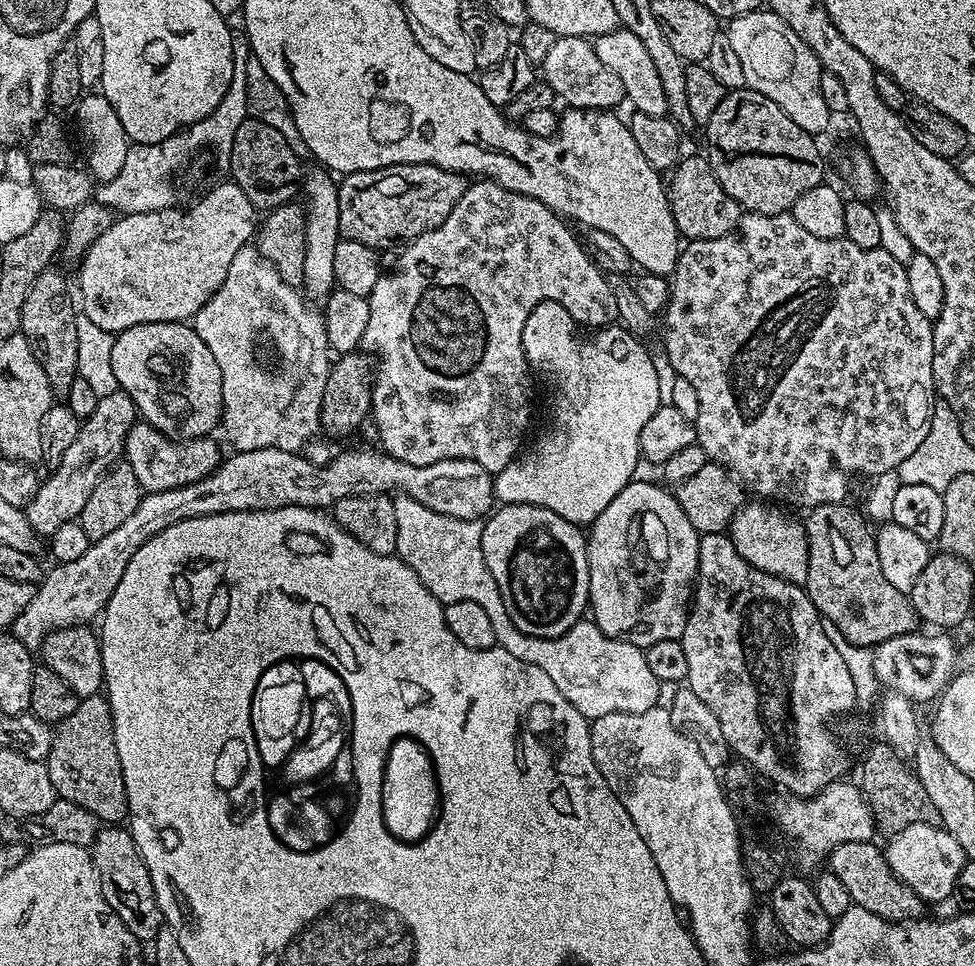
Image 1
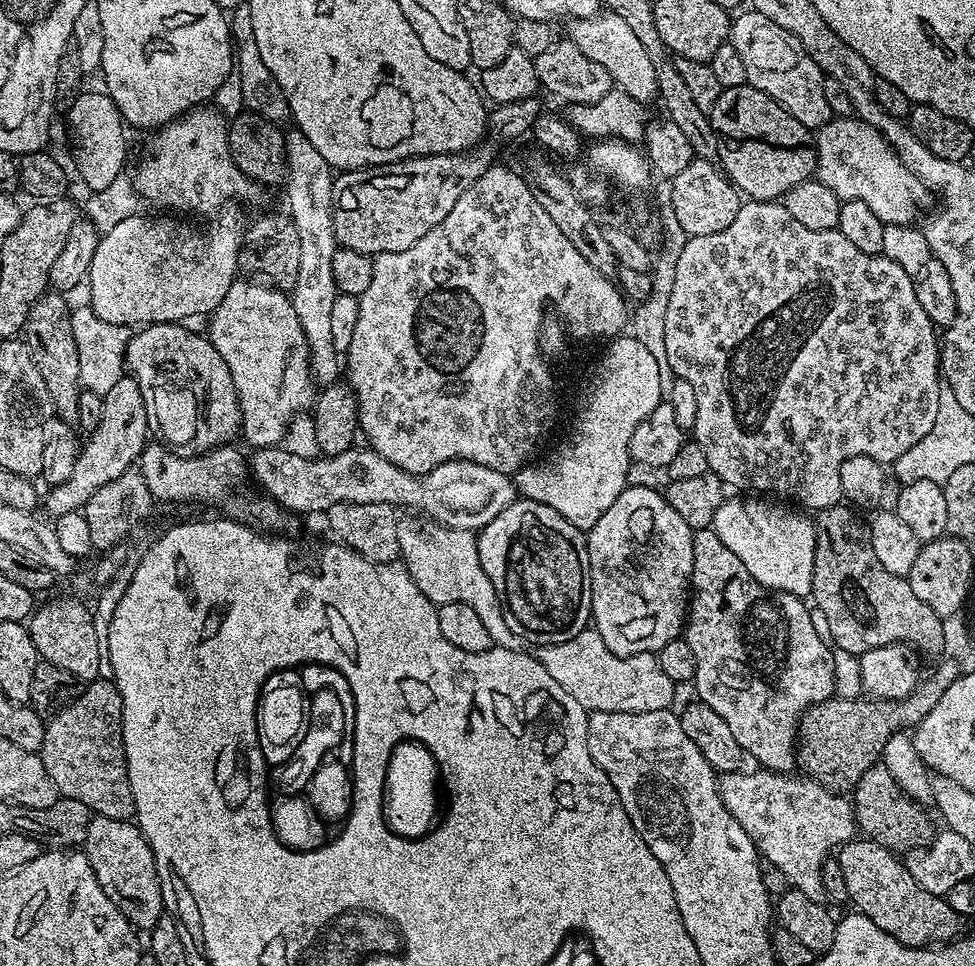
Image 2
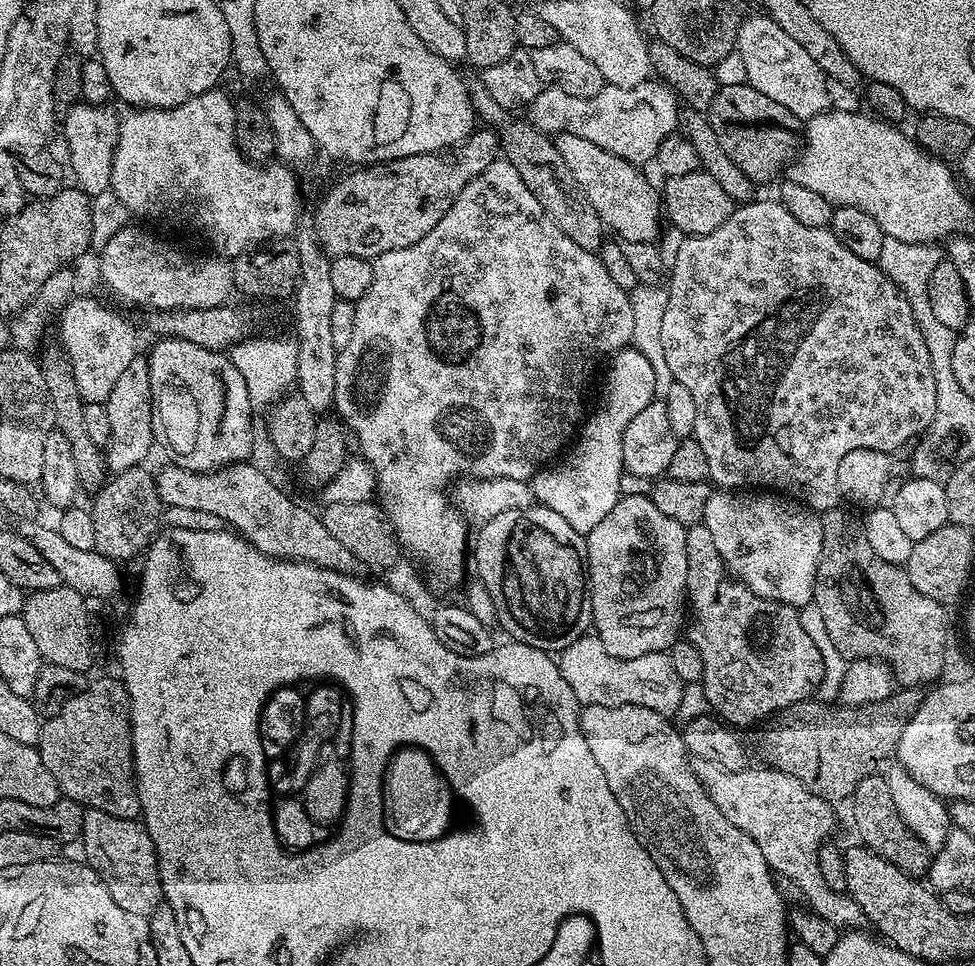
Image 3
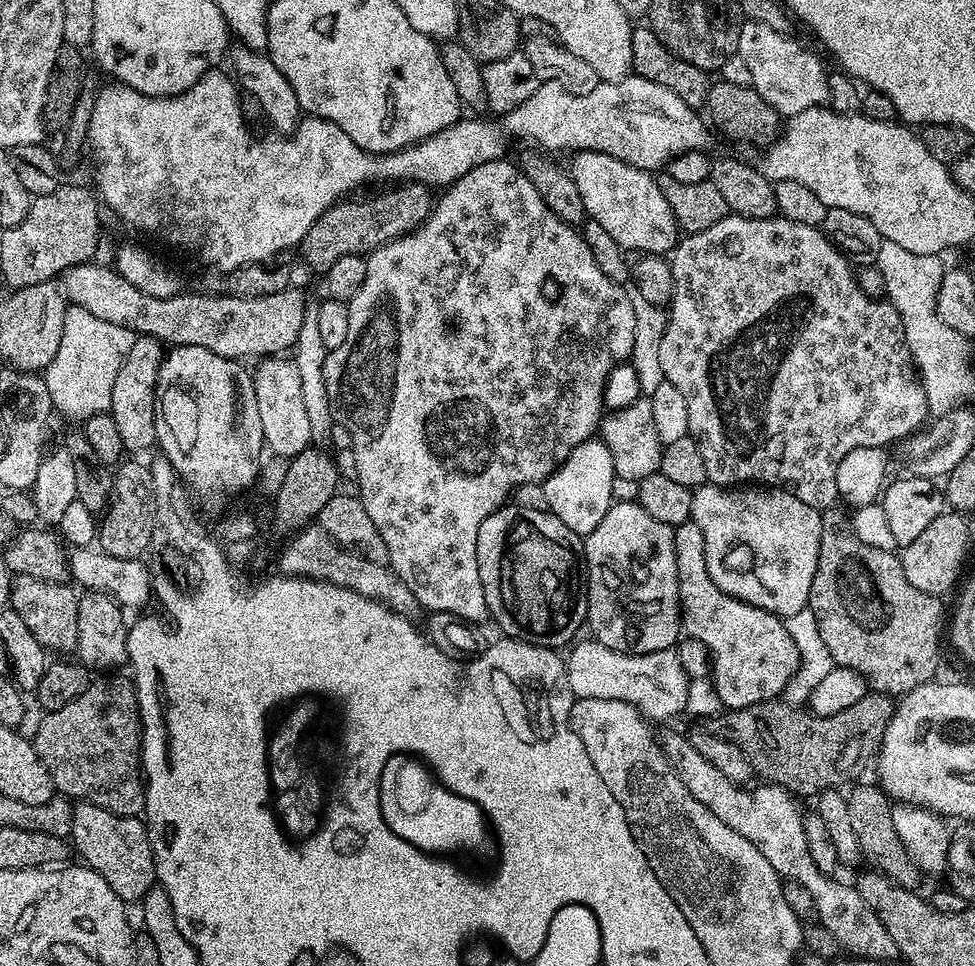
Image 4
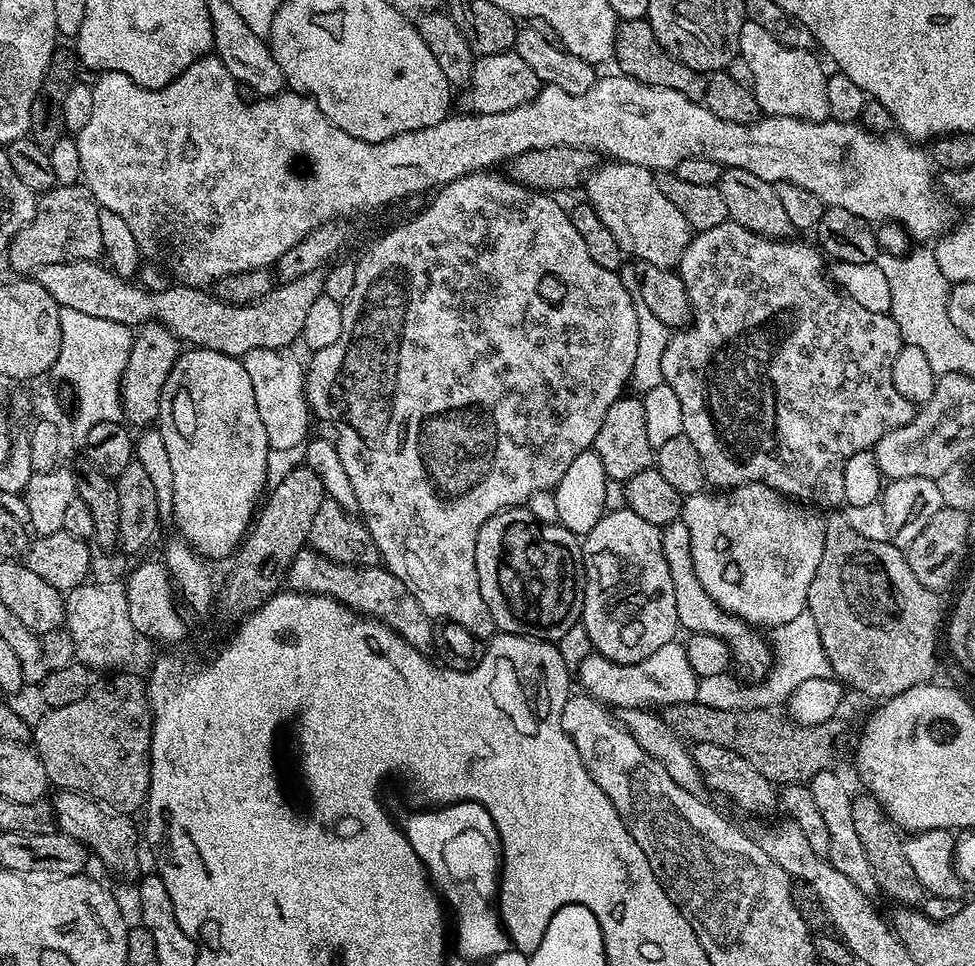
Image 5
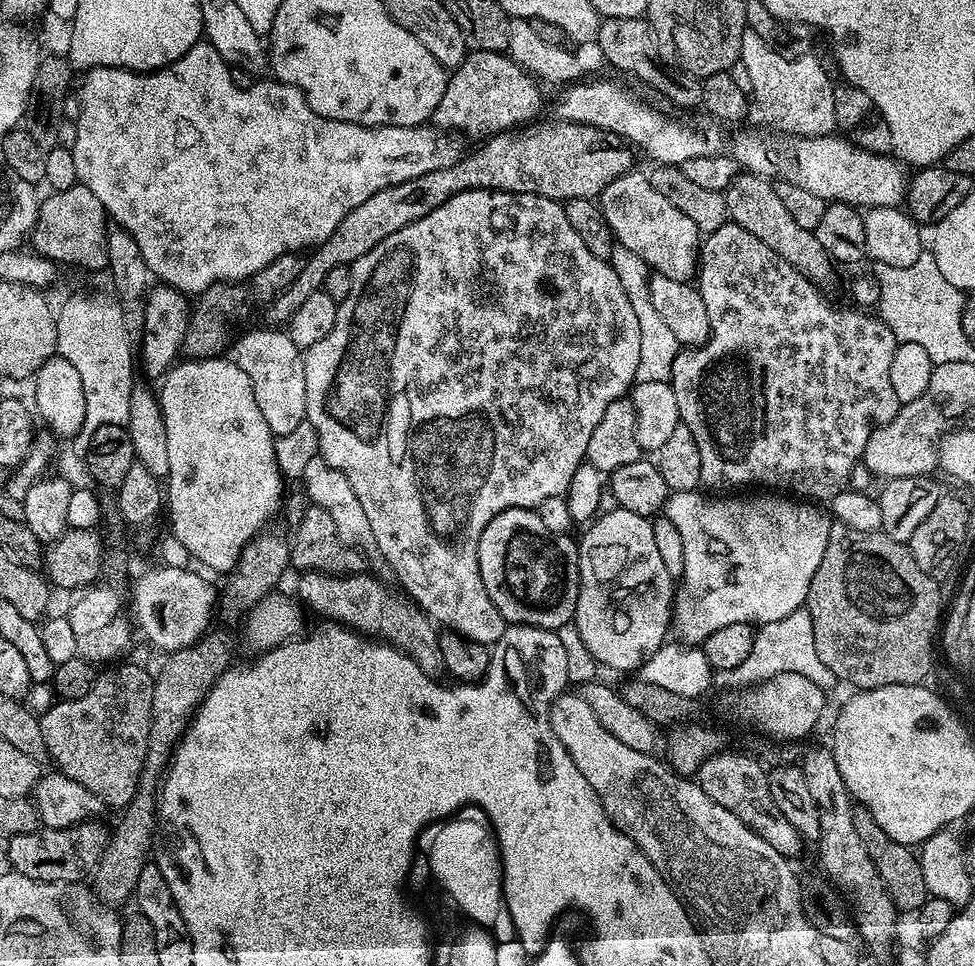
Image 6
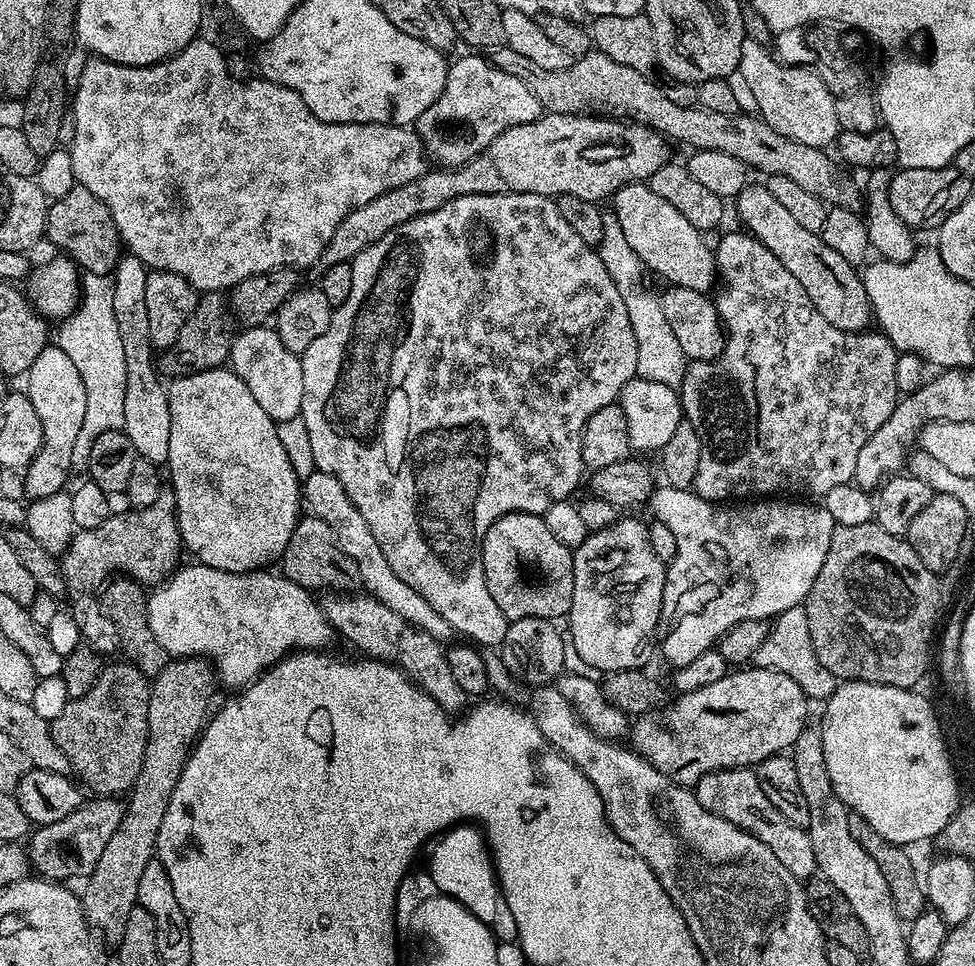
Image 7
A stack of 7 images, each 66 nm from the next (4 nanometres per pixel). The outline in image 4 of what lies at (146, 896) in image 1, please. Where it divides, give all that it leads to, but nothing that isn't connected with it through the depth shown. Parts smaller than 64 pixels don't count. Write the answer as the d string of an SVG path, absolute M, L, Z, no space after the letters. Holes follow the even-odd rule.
M83 802L73 803L72 806L72 835L70 844L73 849L80 851L80 856L87 867L93 868L125 902L143 901L146 893L157 883L156 859L152 853L152 843L148 837L148 825L140 816L119 816L110 810L102 810L102 806L94 806Z

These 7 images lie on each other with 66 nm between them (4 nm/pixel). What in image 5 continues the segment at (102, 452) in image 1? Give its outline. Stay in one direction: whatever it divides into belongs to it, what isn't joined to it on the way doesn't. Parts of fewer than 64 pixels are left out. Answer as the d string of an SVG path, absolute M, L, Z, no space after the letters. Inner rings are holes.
M159 322L141 324L135 332L136 334L131 337L129 358L126 359L126 366L121 374L120 400L123 419L129 425L148 426L160 415L162 386L166 386L166 378L181 354L182 342L169 328Z

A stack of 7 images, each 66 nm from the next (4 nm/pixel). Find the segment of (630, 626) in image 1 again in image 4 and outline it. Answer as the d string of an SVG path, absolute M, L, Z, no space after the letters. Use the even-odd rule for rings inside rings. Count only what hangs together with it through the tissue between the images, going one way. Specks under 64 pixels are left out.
M638 502L613 503L611 510L594 526L594 530L588 536L583 537L584 542L584 562L586 565L586 587L588 590L588 619L587 627L592 627L591 635L615 652L631 652L634 656L650 654L658 650L672 648L682 636L682 613L680 610L680 595L678 594L678 562L674 558L674 528L666 522L658 522L658 518L653 518L646 514L646 510Z

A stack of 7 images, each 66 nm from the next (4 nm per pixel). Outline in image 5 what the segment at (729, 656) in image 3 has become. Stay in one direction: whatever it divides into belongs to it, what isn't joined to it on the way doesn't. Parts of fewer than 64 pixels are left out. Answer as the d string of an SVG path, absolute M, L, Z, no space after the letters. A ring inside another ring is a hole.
M675 520L660 528L662 538L662 552L666 554L666 566L670 566L670 579L674 582L674 606L678 606L678 618L680 628L689 633L701 632L702 634L714 634L722 638L732 652L733 661L741 664L748 672L763 673L770 664L770 644L767 639L760 640L755 627L745 620L729 615L720 608L714 600L703 589L702 582L698 580L695 573L694 562L691 560L691 536L686 522Z

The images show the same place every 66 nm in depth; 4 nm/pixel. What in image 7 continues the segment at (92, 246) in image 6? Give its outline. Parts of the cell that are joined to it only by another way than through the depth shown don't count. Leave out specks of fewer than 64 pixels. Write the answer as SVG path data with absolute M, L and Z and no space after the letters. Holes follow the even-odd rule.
M75 186L68 194L53 199L48 206L48 221L44 223L46 240L62 250L85 273L112 274L122 255L120 232L114 226L110 210L90 190Z

